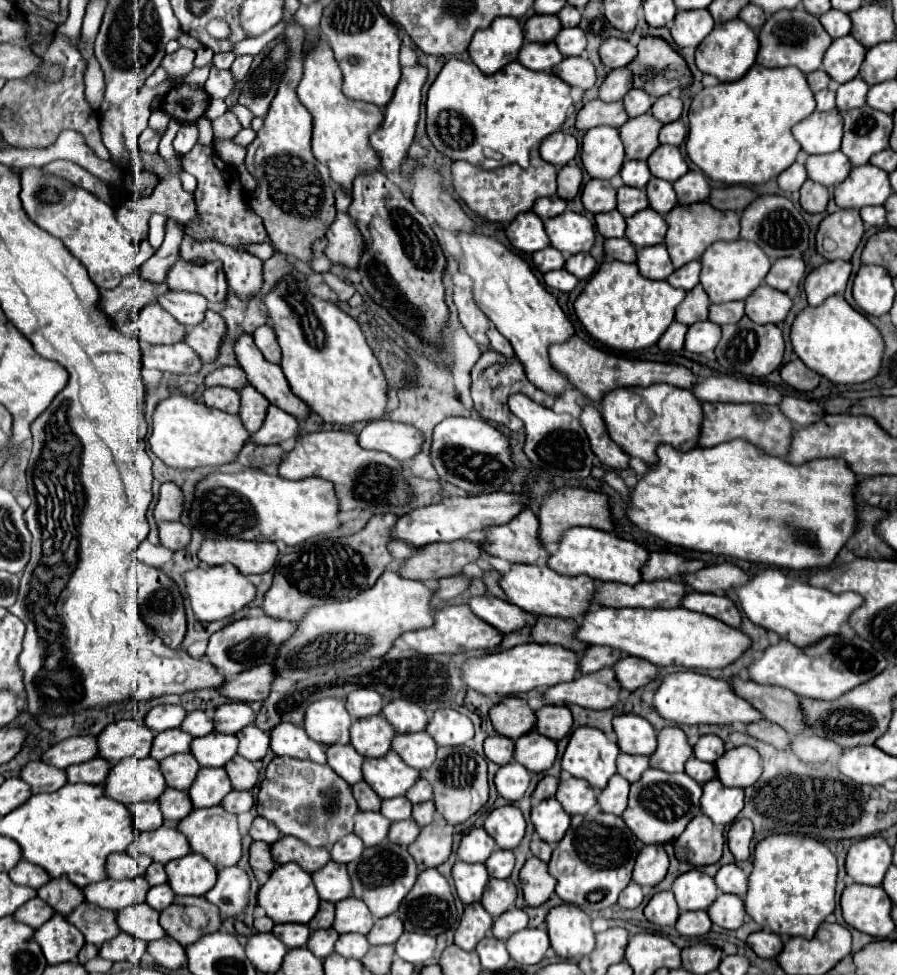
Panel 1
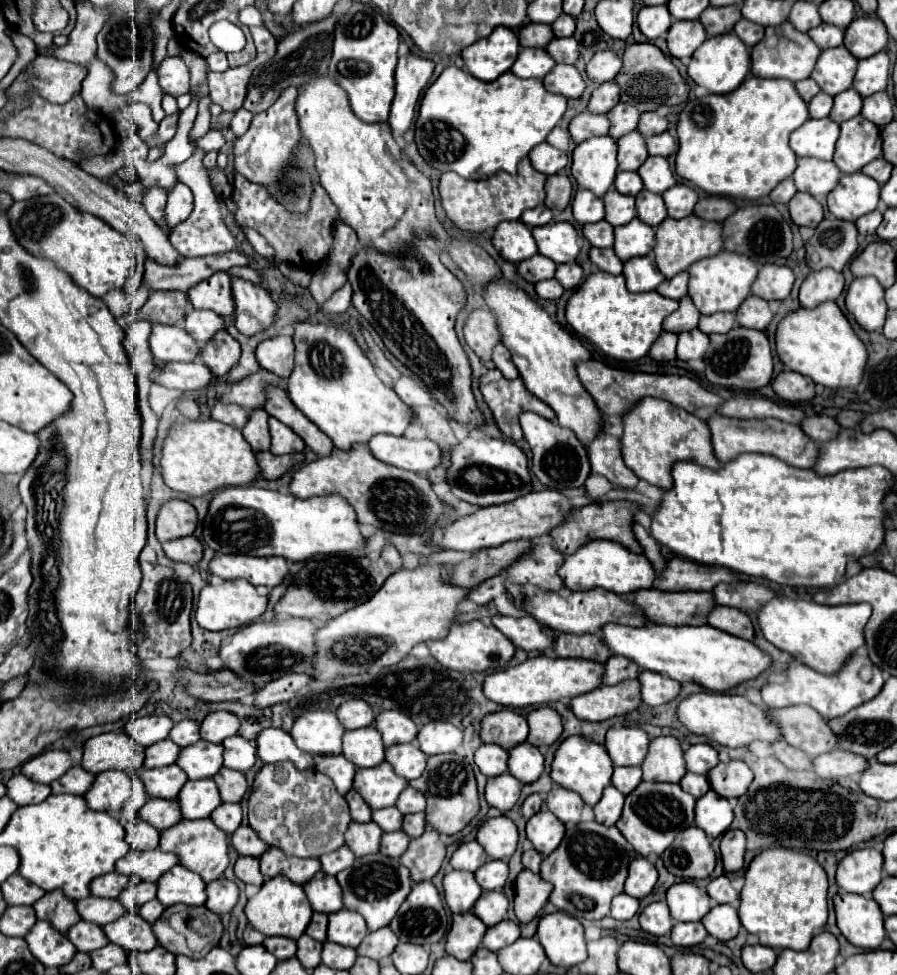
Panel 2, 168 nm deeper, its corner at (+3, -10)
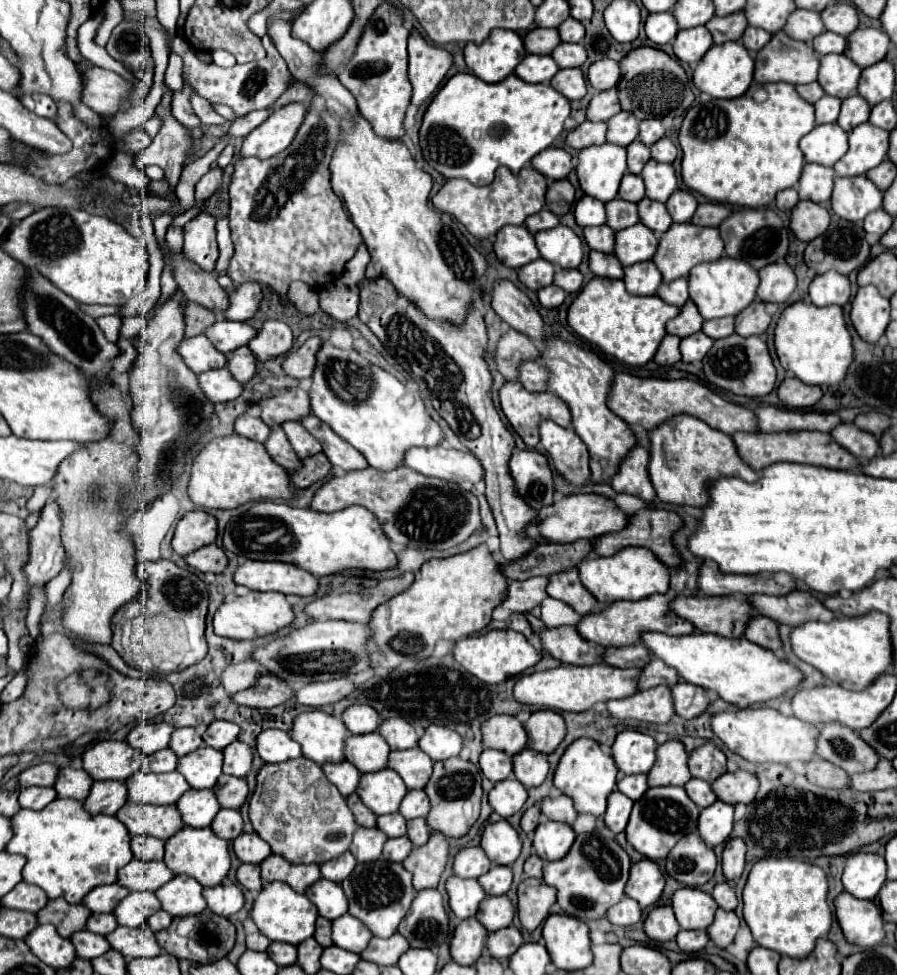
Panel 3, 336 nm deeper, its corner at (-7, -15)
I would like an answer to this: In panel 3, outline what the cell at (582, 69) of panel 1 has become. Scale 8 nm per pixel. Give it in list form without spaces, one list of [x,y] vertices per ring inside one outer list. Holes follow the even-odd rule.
[[[560,69],[552,83],[550,83],[558,93],[562,93],[566,99],[576,101],[586,95],[586,79],[580,69]]]

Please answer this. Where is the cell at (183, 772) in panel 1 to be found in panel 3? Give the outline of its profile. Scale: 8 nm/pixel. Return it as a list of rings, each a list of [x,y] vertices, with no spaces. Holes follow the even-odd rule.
[[[146,769],[128,777],[126,787],[128,787],[128,801],[150,805],[154,803],[174,805],[190,789],[186,779],[178,771],[158,775]]]

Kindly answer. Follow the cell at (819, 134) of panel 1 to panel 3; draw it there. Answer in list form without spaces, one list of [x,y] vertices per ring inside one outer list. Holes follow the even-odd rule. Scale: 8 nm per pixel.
[[[838,123],[816,125],[800,139],[800,149],[806,161],[832,167],[848,151],[848,133]]]

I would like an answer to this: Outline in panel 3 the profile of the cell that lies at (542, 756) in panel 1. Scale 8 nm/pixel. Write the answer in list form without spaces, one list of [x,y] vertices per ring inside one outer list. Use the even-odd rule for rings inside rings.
[[[522,749],[518,755],[514,755],[514,777],[526,787],[542,785],[548,775],[548,759],[546,755],[534,751],[534,749]]]

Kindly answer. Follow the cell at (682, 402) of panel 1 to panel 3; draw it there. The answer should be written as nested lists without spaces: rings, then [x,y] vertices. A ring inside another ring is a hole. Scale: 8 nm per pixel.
[[[674,415],[650,431],[650,463],[648,475],[662,503],[702,507],[708,503],[706,481],[718,477],[740,477],[744,481],[756,481],[758,473],[752,471],[736,453],[736,445],[730,435],[708,427],[704,421],[690,415]]]

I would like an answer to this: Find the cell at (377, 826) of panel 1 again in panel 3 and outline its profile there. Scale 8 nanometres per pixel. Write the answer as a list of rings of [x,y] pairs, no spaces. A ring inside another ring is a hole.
[[[358,827],[354,833],[354,857],[360,863],[366,861],[374,861],[380,859],[382,855],[382,847],[386,843],[386,835],[380,829],[366,829],[366,827]]]

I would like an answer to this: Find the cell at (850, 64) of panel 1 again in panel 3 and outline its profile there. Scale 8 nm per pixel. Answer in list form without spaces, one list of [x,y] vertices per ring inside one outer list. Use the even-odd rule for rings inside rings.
[[[826,55],[820,59],[818,83],[822,89],[838,99],[846,99],[856,93],[862,69],[846,55]]]

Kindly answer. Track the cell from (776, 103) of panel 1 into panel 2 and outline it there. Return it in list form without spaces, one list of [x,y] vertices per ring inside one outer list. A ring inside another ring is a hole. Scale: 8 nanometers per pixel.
[[[750,76],[734,92],[708,94],[696,100],[688,100],[678,118],[678,152],[676,152],[676,174],[696,188],[728,198],[758,200],[768,196],[772,188],[788,178],[796,170],[796,154],[788,146],[792,130],[808,120],[808,108],[790,80],[766,80]]]

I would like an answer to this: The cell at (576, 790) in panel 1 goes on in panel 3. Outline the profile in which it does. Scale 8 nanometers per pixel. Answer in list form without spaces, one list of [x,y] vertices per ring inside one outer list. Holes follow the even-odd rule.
[[[558,795],[558,797],[546,797],[542,803],[542,813],[552,819],[552,821],[562,821],[572,825],[574,819],[578,817],[578,811],[574,809],[574,803],[568,795]]]

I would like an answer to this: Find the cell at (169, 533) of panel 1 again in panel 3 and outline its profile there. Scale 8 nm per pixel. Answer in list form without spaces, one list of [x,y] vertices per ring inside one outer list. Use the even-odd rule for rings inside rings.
[[[206,545],[206,547],[200,547],[198,551],[192,551],[190,555],[184,557],[186,563],[202,573],[206,571],[212,571],[212,573],[222,573],[228,559],[224,555],[224,551],[218,547],[218,545]]]

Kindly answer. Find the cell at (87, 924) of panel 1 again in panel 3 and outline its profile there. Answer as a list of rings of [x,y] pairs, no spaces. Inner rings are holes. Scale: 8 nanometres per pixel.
[[[78,931],[70,937],[76,947],[76,955],[82,959],[96,959],[110,949],[110,943],[102,935],[94,935],[92,931]]]

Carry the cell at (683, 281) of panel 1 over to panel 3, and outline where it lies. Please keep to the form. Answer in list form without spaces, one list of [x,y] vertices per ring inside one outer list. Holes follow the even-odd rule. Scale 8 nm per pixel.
[[[682,277],[682,279],[676,279],[674,283],[664,283],[658,289],[658,297],[662,297],[670,305],[682,307],[688,301],[688,279]]]

